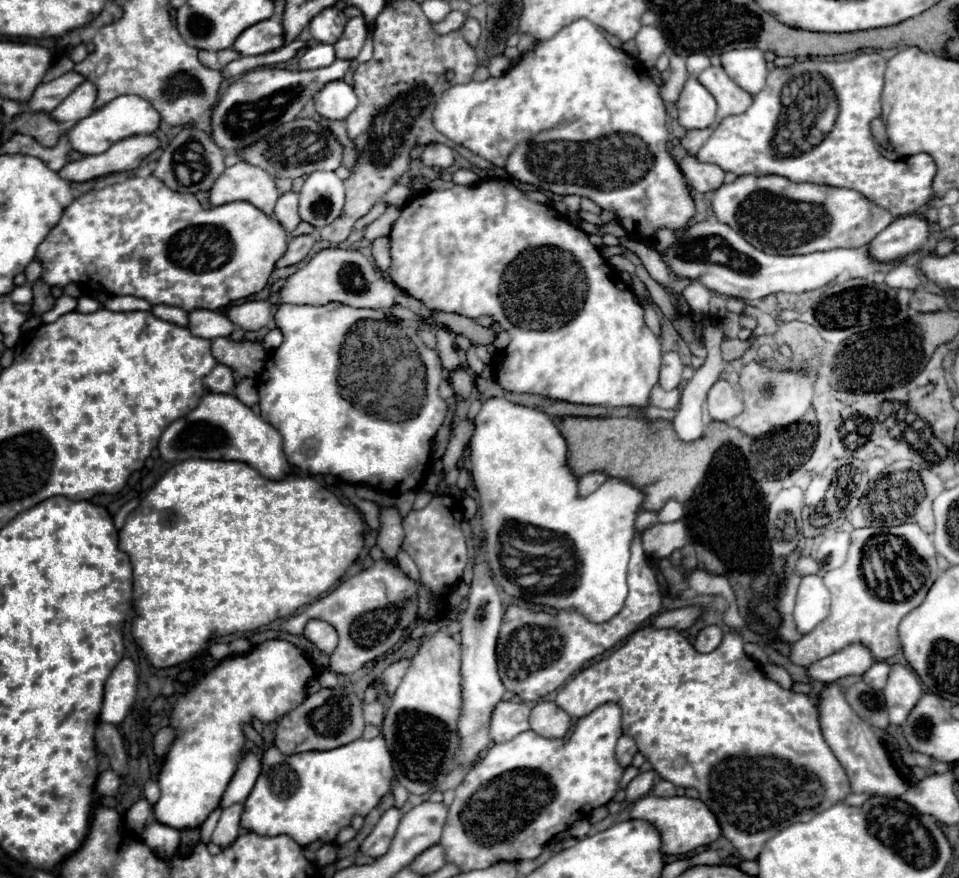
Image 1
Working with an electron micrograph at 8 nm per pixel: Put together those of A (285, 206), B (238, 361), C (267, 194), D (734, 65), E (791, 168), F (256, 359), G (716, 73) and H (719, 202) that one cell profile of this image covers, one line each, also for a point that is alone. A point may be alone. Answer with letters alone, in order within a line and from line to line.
A
B F
C
D
E
G
H

